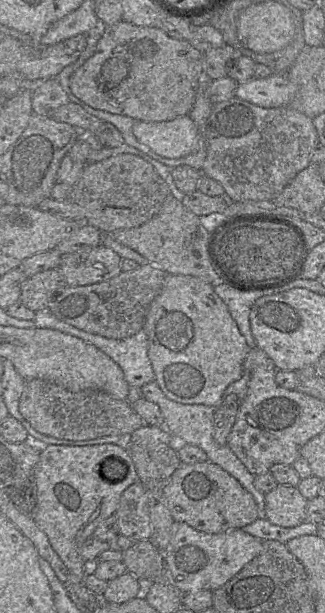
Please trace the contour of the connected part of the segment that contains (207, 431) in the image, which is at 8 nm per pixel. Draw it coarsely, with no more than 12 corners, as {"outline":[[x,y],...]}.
{"outline":[[156,381],[141,388],[157,404],[164,427],[198,446],[253,496],[265,517],[265,494],[227,445],[213,438],[216,407],[170,400]]}

